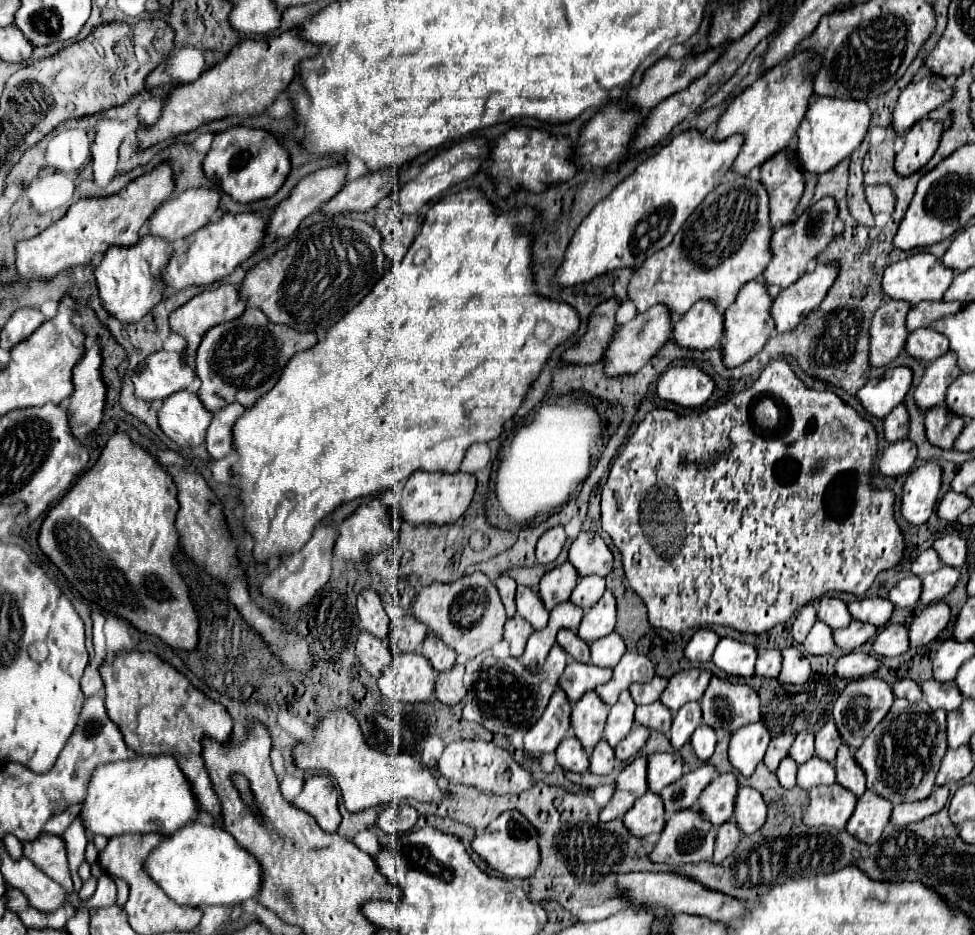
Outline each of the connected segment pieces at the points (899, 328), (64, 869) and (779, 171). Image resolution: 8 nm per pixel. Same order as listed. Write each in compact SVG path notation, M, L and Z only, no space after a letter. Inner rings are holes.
M888 300L884 302L872 320L870 328L870 362L872 366L890 364L900 350L904 350L904 342L908 338L908 328L904 326L904 318L912 306L908 302Z
M40 834L34 842L24 842L24 856L42 868L50 878L72 890L72 878L66 858L66 844L60 836Z
M788 148L762 164L760 180L770 196L770 222L774 230L792 220L804 194L804 176L806 174L800 174L800 170L788 162Z

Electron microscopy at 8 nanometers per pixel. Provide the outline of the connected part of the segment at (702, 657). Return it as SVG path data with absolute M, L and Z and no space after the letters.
M698 630L690 638L684 654L692 662L706 662L712 658L712 652L714 652L718 640L720 640L720 636L714 630Z

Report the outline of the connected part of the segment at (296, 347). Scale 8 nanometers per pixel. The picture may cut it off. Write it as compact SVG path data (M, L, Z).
M246 308L240 318L214 326L204 334L196 356L196 374L202 380L200 398L204 406L210 412L232 402L240 402L246 408L254 406L268 390L272 390L272 386L276 386L288 360L294 354L312 348L316 342L316 334L300 334L290 326L268 322L268 316L256 308Z

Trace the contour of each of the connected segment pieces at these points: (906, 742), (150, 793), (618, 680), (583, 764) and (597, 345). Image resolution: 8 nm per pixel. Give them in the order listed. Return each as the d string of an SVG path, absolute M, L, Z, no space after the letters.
M896 698L884 722L880 722L864 740L854 758L866 772L868 790L888 798L892 804L900 804L928 798L928 794L934 790L936 770L946 752L946 712L920 708L912 710L912 704L906 698Z
M158 754L134 756L130 760L96 768L80 814L84 816L88 830L92 830L94 834L104 834L108 838L126 832L160 832L166 837L180 830L180 826L192 822L194 816L200 814L200 804L176 758L170 754Z
M626 652L622 656L622 660L618 662L618 666L614 668L614 676L606 684L596 686L596 692L606 704L612 706L612 704L616 704L620 692L630 688L630 684L648 682L654 678L654 674L656 674L654 662L648 656L642 656L636 652Z
M572 734L566 736L556 748L556 762L564 770L574 770L574 772L588 770L588 754L584 754L584 748L580 746L580 742L576 742L576 738L572 738Z
M616 298L600 302L590 316L588 332L584 334L584 338L580 338L580 342L576 346L572 346L570 350L566 350L562 354L562 362L564 364L568 364L568 362L576 362L576 364L600 362L608 350L612 336L618 330L618 322L616 322L618 308L620 308L620 302Z

